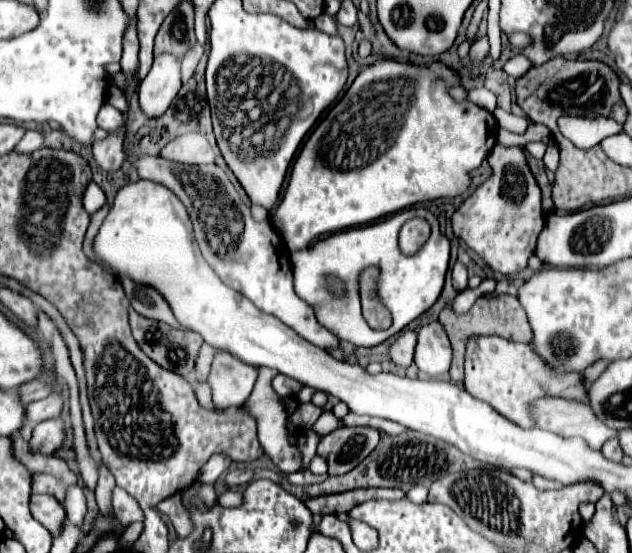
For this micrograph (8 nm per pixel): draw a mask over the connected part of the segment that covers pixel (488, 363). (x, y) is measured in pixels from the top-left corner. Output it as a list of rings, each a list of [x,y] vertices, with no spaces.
[[[477,335],[469,337],[465,347],[465,391],[469,395],[485,401],[497,413],[507,417],[509,421],[521,427],[533,427],[533,419],[529,415],[527,403],[537,397],[565,397],[587,401],[587,387],[579,373],[555,375],[545,361],[531,349],[531,345],[507,341],[497,335]]]

